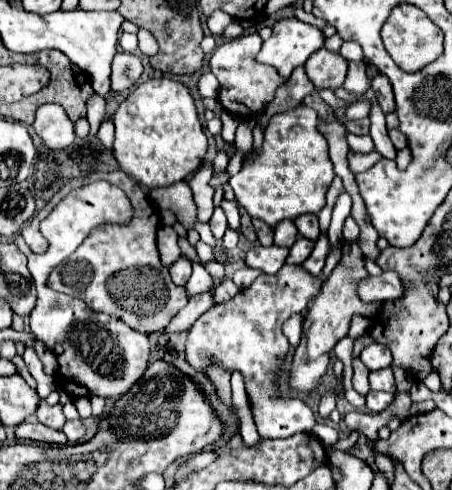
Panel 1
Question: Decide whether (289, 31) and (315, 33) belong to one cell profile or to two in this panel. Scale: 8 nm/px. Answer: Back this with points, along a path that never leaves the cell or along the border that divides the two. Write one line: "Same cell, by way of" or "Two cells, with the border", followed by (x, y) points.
Same cell, by way of (304, 41)

